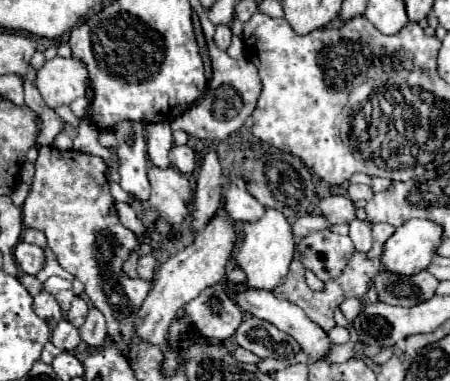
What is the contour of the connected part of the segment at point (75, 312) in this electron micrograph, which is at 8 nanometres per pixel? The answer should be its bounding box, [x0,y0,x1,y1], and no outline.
[67,297,87,327]

